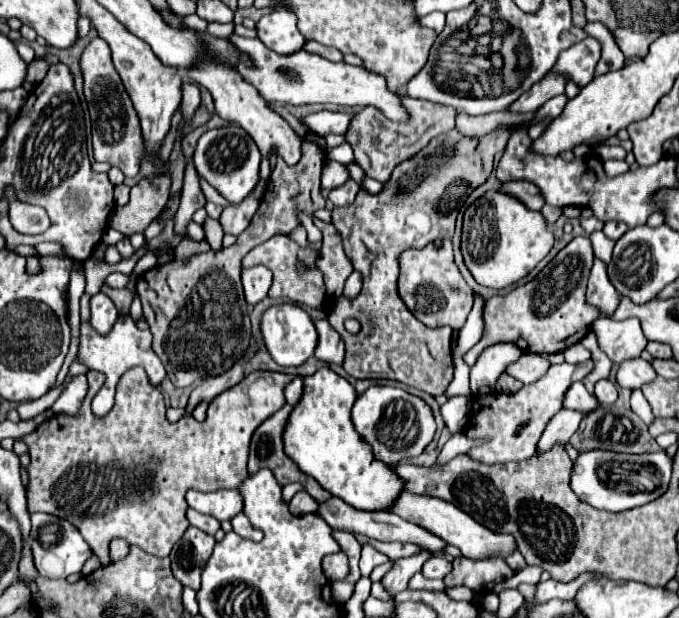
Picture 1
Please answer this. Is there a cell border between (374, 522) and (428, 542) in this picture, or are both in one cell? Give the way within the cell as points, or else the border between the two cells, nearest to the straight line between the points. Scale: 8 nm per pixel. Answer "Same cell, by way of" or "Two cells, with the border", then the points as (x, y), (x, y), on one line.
Same cell, by way of (399, 532)

